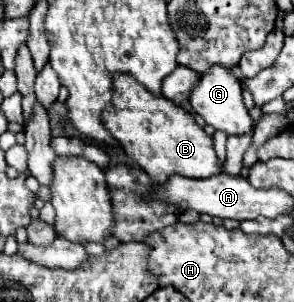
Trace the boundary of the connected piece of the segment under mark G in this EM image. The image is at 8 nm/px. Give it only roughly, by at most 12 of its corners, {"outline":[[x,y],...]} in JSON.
{"outline":[[216,64],[190,92],[192,110],[226,134],[254,124],[240,80]]}

